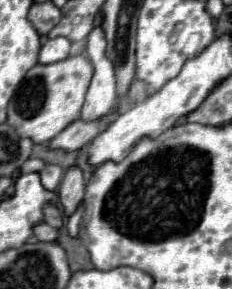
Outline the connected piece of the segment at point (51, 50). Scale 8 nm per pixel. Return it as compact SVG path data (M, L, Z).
M50 38L50 40L46 40L46 44L42 46L40 56L38 56L38 62L40 62L40 64L60 62L60 60L68 58L70 46L72 46L72 44L68 42L68 38Z

